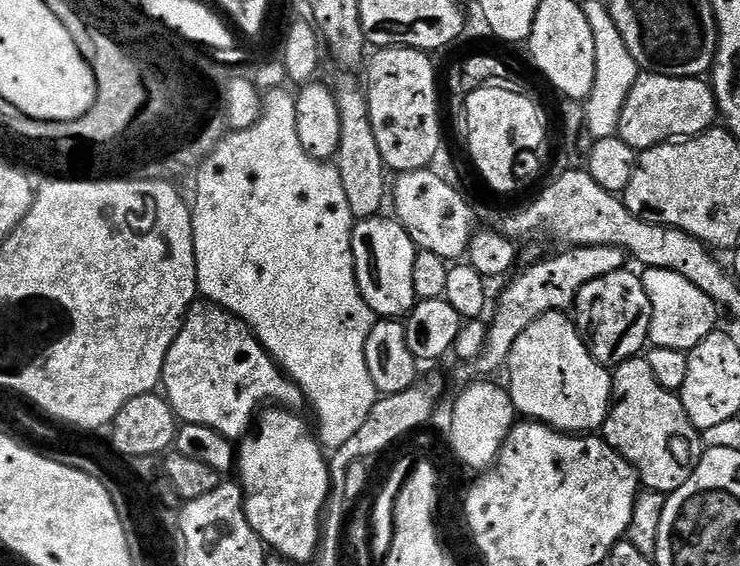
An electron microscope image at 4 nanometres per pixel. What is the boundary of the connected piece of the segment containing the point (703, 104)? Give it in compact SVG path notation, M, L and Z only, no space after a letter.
M641 71L630 94L626 94L626 106L622 106L622 118L618 135L626 146L642 153L647 148L667 144L673 138L687 138L702 134L718 120L716 93L711 83L699 76L667 76L657 72Z

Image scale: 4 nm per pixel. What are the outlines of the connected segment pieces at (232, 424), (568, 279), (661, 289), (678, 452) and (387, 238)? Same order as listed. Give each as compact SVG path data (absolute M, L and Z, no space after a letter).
M203 298L188 307L180 333L166 354L162 392L183 423L210 426L233 442L248 435L254 417L265 406L296 410L305 403L300 387L280 369L248 325Z
M572 246L564 251L568 252L560 252L549 260L540 260L537 264L530 265L525 272L517 271L507 281L509 284L505 286L504 293L496 304L496 313L490 319L486 346L474 361L474 368L478 371L496 372L499 368L501 371L508 363L508 355L514 342L518 342L518 334L522 334L522 330L526 330L530 322L542 318L542 314L547 312L571 309L576 303L576 295L582 290L582 286L586 286L586 282L594 282L594 278L614 274L625 267L626 253L623 248Z
M644 268L642 272L644 289L650 298L652 321L650 322L650 340L655 346L670 346L670 350L691 352L702 338L717 331L716 312L718 306L709 296L702 294L694 282L686 282L682 274L665 268Z
M643 355L630 358L619 364L612 372L613 405L608 410L608 417L602 429L602 438L619 456L626 458L630 466L640 476L640 483L649 492L671 494L690 482L690 474L698 466L700 456L705 450L701 433L688 420L677 393L666 390L654 378L650 371L650 362Z
M387 215L371 216L368 220L361 220L352 229L352 253L356 267L356 281L364 301L370 310L380 318L404 318L408 311L416 305L417 298L414 294L414 258L417 254L416 243L410 234L400 225L399 220L389 218Z

